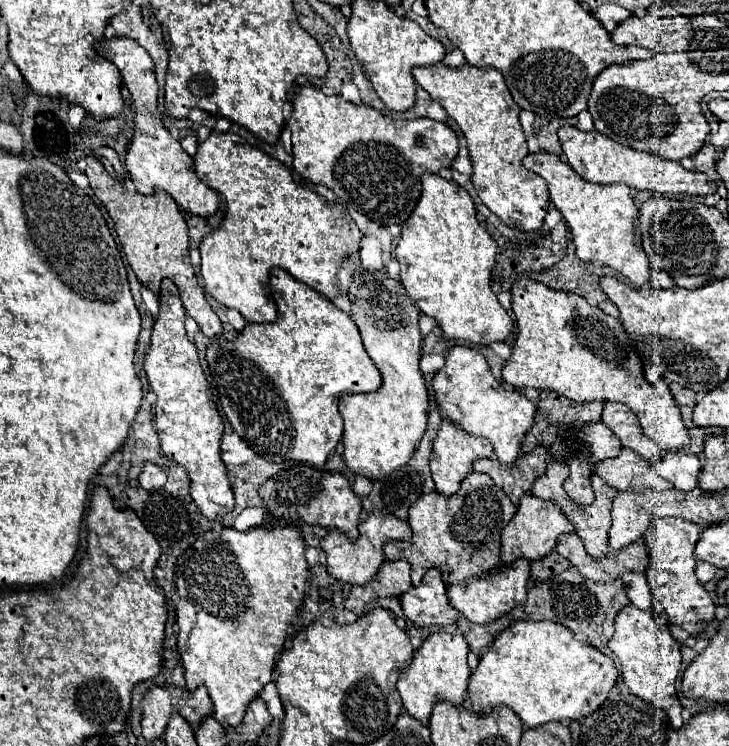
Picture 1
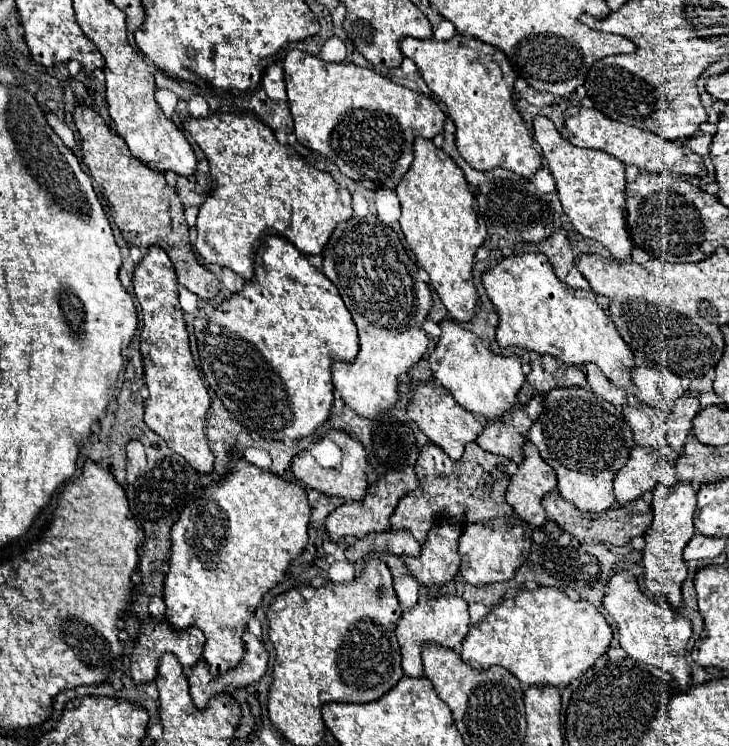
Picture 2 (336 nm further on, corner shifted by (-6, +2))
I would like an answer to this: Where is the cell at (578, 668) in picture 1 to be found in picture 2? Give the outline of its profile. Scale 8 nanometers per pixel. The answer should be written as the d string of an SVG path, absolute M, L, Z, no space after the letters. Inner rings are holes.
M538 587L536 591L522 589L522 591L516 593L514 599L504 599L500 605L496 605L496 607L488 613L488 617L486 617L482 623L472 625L470 631L468 631L468 637L462 641L462 655L460 655L460 657L462 657L462 661L466 661L466 665L470 665L470 667L474 667L474 669L480 669L480 671L490 669L492 665L500 665L500 667L508 669L524 687L568 687L574 679L582 677L582 673L586 673L586 669L590 669L590 667L596 663L598 657L602 657L602 655L610 649L610 643L612 643L612 629L610 629L610 625L606 623L604 615L602 615L594 605L590 605L590 603L586 603L586 601L576 601L576 603L574 603L574 601L570 601L562 591L558 591L558 589L554 589L554 587Z

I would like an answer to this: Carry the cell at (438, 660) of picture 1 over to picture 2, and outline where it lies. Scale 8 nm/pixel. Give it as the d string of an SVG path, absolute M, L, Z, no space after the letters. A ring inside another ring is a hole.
M438 597L438 599L424 599L416 607L412 607L408 613L402 615L400 623L396 625L396 637L402 649L402 667L408 677L420 679L424 677L422 667L422 647L424 645L440 645L456 649L466 639L466 633L470 629L468 619L468 605L462 597Z

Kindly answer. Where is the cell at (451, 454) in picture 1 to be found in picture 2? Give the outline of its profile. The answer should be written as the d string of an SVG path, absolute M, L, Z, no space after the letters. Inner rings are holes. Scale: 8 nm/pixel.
M418 381L414 387L410 387L410 397L412 403L406 407L408 409L408 417L420 427L420 431L436 445L440 447L450 459L458 461L464 453L466 443L476 441L478 433L482 433L482 429L486 427L486 419L482 417L474 417L472 413L468 413L466 409L462 409L454 397L438 383L438 381L430 381L430 383L422 383Z

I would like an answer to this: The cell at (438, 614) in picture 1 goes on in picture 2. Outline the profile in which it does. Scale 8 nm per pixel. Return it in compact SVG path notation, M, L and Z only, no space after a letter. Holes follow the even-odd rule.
M442 519L428 533L426 543L422 545L420 557L404 557L408 573L422 587L442 587L450 583L458 569L458 537L462 535L460 523L452 519Z

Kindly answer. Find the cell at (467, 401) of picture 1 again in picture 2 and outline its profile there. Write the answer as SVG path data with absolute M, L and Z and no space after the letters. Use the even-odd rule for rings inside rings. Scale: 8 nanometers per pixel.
M444 319L440 323L442 335L436 343L434 353L430 355L430 369L434 377L446 387L452 397L470 413L486 417L486 421L502 423L506 413L516 407L518 393L524 385L522 363L518 357L502 357L492 353L482 339L478 339L472 331L454 323L452 319Z

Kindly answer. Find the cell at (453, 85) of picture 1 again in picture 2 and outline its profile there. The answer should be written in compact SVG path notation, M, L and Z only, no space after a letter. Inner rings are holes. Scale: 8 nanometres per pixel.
M456 35L450 41L436 41L436 39L418 41L418 39L406 37L400 41L400 49L402 49L404 57L408 57L416 63L416 67L418 67L422 79L426 81L426 85L430 87L430 91L440 101L446 103L448 115L456 123L456 147L458 147L460 155L470 163L472 169L492 171L496 167L502 167L524 179L530 179L542 167L542 157L540 157L538 149L534 147L534 141L532 141L520 113L514 107L516 73L500 49L496 49L488 43L476 41L472 37L466 37L466 35Z

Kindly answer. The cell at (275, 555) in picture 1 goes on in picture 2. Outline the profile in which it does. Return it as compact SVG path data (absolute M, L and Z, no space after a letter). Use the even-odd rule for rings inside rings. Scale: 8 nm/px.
M234 457L234 465L222 483L208 489L198 489L190 495L170 533L172 555L170 569L164 579L164 617L174 631L188 627L198 627L204 631L204 659L208 661L212 675L222 675L242 661L246 653L242 631L246 631L246 625L254 617L262 597L284 581L290 563L306 549L308 521L310 505L306 491L300 485L288 483L270 471L246 463L240 457Z

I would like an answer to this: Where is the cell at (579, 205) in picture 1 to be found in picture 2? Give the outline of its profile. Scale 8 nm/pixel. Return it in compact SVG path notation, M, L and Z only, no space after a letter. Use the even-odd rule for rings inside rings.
M536 117L534 123L534 141L542 149L542 157L548 161L552 177L558 187L558 197L562 201L564 213L570 217L574 229L586 237L602 243L610 255L626 263L632 257L632 241L626 229L626 175L624 163L614 159L604 151L580 149L570 141L562 139L550 119Z

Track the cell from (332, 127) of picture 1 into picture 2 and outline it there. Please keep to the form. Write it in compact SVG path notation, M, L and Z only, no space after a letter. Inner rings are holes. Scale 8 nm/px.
M298 49L290 51L282 65L288 89L288 107L294 117L294 133L298 141L322 157L328 157L346 177L368 191L396 189L414 161L414 139L434 139L436 135L444 133L446 113L436 101L396 85L372 69L356 67L354 63L326 63L320 57Z

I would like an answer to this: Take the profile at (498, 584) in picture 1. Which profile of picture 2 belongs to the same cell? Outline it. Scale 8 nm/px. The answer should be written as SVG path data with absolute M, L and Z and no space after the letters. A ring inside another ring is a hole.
M512 515L508 521L496 523L480 523L480 525L466 525L464 533L458 541L458 555L462 559L460 563L460 575L466 583L474 587L490 585L490 583L504 583L514 579L520 565L528 559L530 547L532 547L532 527L526 525L520 517Z

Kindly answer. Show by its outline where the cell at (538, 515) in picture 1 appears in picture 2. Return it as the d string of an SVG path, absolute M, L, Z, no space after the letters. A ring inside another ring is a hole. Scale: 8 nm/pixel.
M532 443L524 445L524 461L518 465L518 473L510 479L506 489L506 501L514 507L514 513L528 525L540 529L546 523L542 509L542 497L556 491L556 473L538 455Z

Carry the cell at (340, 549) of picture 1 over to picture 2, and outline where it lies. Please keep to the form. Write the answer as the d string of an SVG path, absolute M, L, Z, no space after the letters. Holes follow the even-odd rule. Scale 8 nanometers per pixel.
M404 467L398 473L390 473L384 479L370 485L368 495L360 503L344 503L336 511L332 511L326 519L326 531L330 541L338 543L344 537L366 537L368 533L384 533L390 529L390 515L394 513L398 501L418 489L418 479L412 467Z

